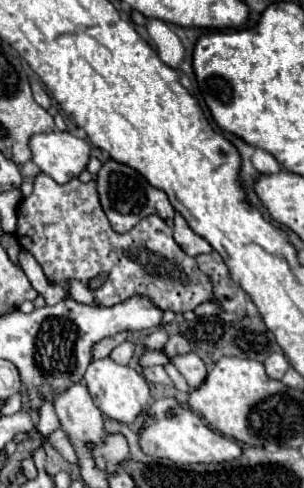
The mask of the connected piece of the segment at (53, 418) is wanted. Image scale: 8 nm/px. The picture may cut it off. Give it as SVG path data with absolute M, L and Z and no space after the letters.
M43 403L41 413L39 413L39 423L37 423L37 433L41 433L43 443L47 443L49 435L53 431L57 431L61 427L61 423L57 421L57 415L53 413L53 407L49 403Z

